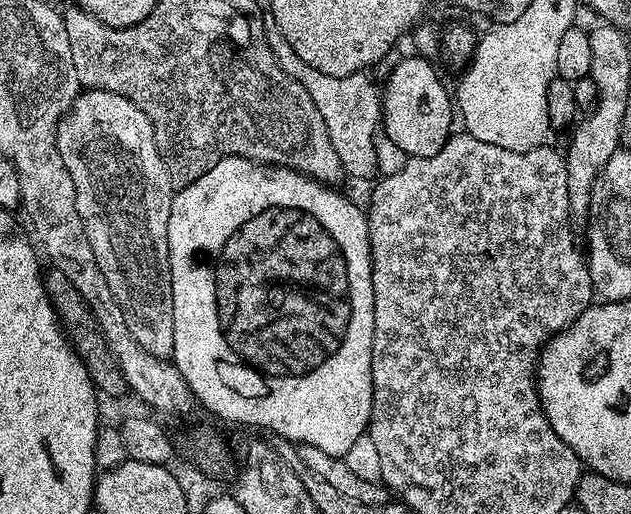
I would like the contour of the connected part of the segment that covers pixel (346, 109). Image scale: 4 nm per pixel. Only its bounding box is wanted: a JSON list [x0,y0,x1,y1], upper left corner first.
[266,20,383,182]

